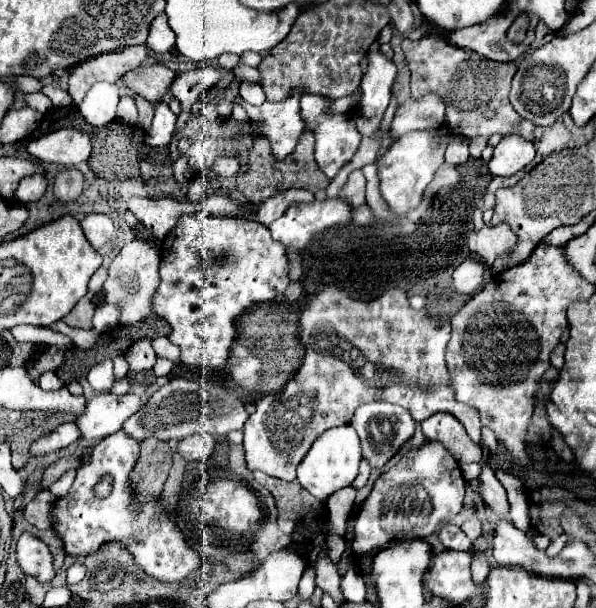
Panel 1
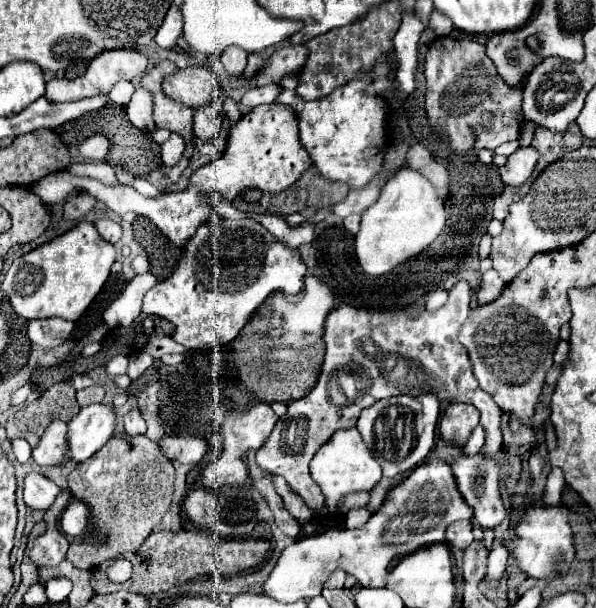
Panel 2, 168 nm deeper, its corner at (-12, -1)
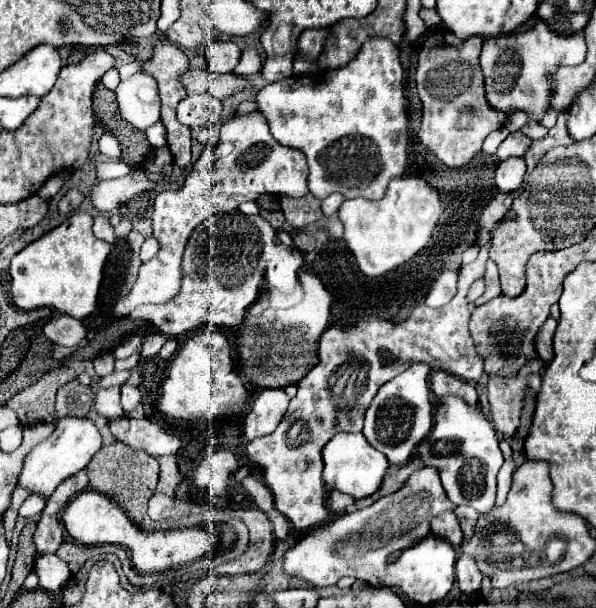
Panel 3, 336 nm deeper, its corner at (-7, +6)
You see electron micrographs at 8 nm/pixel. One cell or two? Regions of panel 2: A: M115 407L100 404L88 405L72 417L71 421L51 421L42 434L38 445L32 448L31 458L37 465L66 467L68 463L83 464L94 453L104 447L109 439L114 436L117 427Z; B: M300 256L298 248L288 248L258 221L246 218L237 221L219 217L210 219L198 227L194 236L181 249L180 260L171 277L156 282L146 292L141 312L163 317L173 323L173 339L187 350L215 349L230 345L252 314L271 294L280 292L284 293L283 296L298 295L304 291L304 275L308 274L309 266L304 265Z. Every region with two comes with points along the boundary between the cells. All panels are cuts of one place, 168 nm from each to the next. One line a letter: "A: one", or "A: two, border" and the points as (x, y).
A: two, border (67, 422), (65, 433), (66, 459), (59, 465)
B: one

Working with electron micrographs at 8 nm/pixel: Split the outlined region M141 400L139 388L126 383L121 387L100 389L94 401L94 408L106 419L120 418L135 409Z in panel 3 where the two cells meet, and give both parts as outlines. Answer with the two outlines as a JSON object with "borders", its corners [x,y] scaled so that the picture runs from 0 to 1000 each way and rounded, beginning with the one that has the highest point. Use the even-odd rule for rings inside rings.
{"borders":[[[[211,630],[201,637],[201,668],[206,673],[208,683],[216,681],[227,673],[237,658],[235,641],[228,635]]],[[[201,637],[168,640],[158,660],[158,671],[178,689],[201,688],[208,684],[201,668]]]]}

